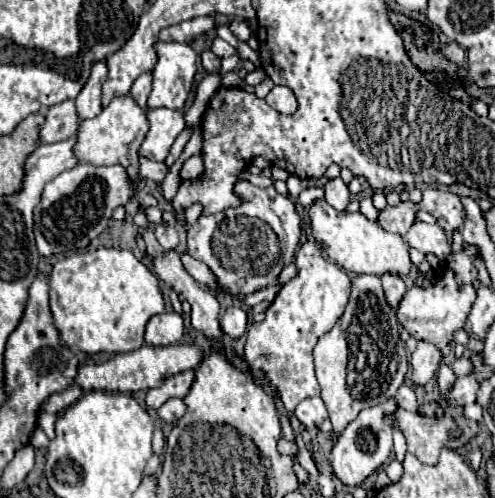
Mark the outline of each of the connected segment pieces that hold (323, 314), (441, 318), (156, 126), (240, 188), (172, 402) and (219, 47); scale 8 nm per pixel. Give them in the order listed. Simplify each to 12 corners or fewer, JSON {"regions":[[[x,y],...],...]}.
{"regions":[[[316,242],[294,260],[244,356],[284,408],[320,396],[312,350],[344,312],[350,278]],[[452,270],[430,286],[414,284],[398,304],[412,338],[450,350],[476,288]],[[180,110],[146,112],[148,134],[140,156],[164,160],[184,130]],[[240,180],[244,204],[200,216],[188,254],[222,292],[276,284],[300,216],[274,186]],[[170,398],[158,408],[164,422],[174,424],[186,412],[180,398]],[[214,38],[210,48],[218,58],[228,58],[236,50],[222,38]]]}

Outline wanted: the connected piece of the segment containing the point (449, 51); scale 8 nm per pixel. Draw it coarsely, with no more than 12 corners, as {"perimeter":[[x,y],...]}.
{"perimeter":[[450,42],[444,50],[450,62],[460,64],[464,50],[456,42]]}

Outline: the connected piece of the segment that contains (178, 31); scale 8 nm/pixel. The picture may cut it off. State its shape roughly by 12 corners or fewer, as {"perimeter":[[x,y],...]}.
{"perimeter":[[192,18],[162,28],[158,38],[192,42],[214,28],[214,18]]}

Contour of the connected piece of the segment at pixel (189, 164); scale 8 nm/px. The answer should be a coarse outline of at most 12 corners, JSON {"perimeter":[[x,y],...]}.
{"perimeter":[[198,156],[184,162],[182,178],[196,178],[202,172]]}

